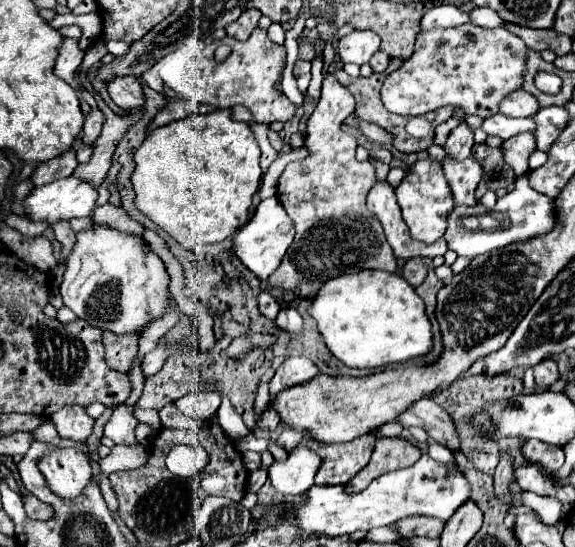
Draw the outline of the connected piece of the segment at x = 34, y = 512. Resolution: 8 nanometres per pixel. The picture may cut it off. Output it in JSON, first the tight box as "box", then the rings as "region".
{"box":[23,494,53,520],"region":[[[25,494],[25,496],[23,496],[23,504],[25,504],[27,516],[33,518],[33,520],[49,520],[49,518],[53,516],[51,506],[39,502],[39,500],[37,500],[35,496],[31,496],[31,494]]]}

